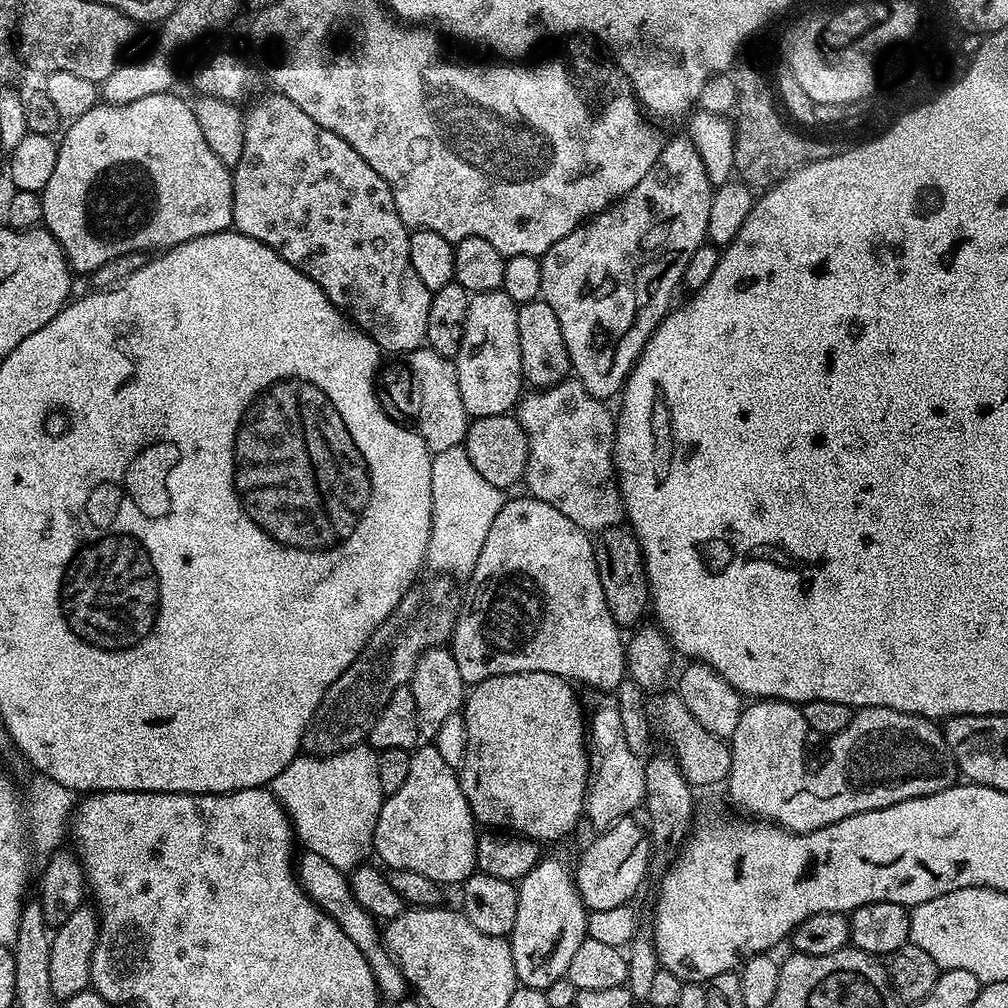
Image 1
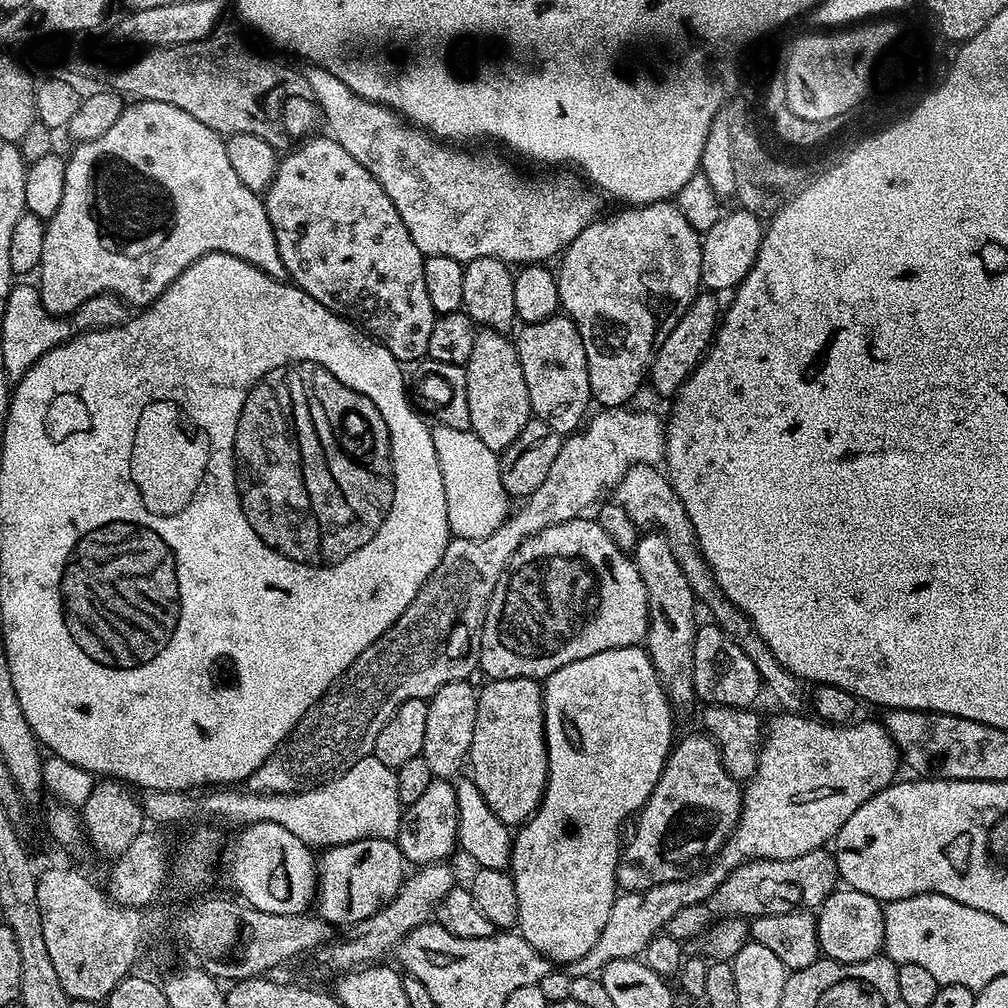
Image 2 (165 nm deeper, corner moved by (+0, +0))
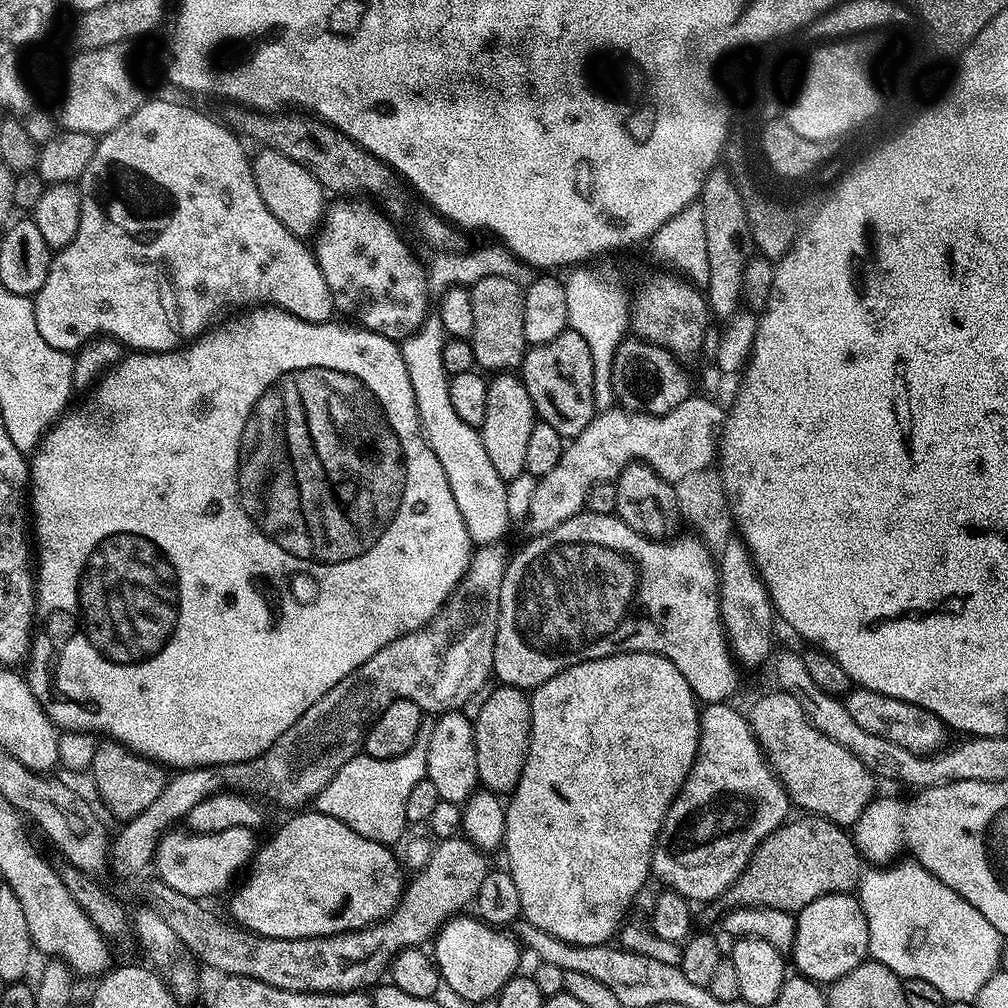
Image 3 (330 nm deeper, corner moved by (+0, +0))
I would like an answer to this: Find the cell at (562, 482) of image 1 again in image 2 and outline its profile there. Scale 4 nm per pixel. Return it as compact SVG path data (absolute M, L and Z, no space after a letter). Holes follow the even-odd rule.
M638 464L628 469L621 477L620 483L615 485L615 503L622 505L626 514L637 526L651 526L653 529L664 533L664 537L670 542L674 558L678 566L682 566L682 574L686 574L686 582L690 582L690 590L696 595L697 601L704 604L712 611L711 619L724 633L732 639L736 645L754 662L754 670L758 670L763 687L772 691L772 696L784 710L800 710L806 704L806 692L803 692L801 681L795 674L786 670L778 658L766 646L766 642L754 630L748 616L744 616L724 597L724 591L718 586L718 582L712 573L712 567L706 562L706 558L700 549L700 543L696 537L694 526L686 514L684 504L678 498L678 494L672 489L672 481L667 479L665 473L659 467L650 464ZM660 471L660 472L659 472ZM648 524L648 525L644 525Z

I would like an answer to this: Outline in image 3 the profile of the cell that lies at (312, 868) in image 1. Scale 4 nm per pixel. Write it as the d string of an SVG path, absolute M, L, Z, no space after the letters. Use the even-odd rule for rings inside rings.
M249 827L204 835L172 836L176 834L166 834L157 844L154 853L155 875L178 894L193 896L199 901L203 901L204 896L216 896L219 892L226 891L231 886L232 879L252 864L258 851L258 839L256 840L254 833L256 832Z

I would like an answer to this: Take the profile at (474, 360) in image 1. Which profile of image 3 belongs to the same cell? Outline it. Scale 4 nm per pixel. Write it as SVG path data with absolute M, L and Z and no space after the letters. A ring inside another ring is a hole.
M496 374L488 380L486 416L478 431L482 446L486 446L486 455L505 482L513 482L520 475L525 475L526 446L530 443L530 434L537 423L538 414L534 410L532 396L526 394L526 386L519 375Z

